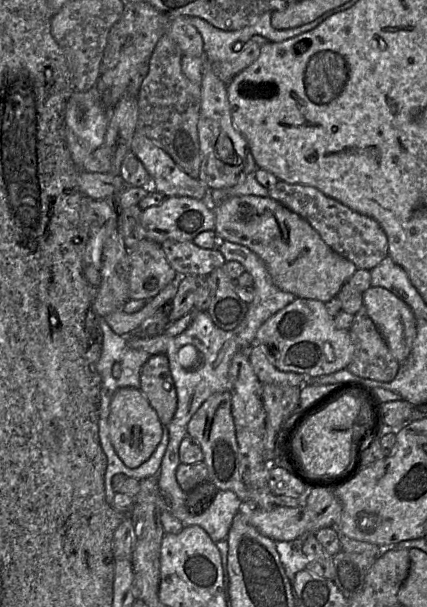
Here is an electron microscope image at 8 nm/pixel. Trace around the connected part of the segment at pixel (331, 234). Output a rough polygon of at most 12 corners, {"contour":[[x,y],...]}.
{"contour":[[279,180],[269,197],[336,253],[372,270],[388,239],[372,217],[315,187]]}

